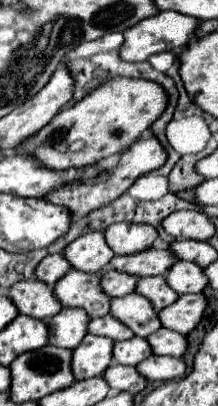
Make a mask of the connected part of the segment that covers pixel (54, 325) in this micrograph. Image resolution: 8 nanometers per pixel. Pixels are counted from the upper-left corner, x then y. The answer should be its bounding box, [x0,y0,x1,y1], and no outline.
[48,308,90,350]

